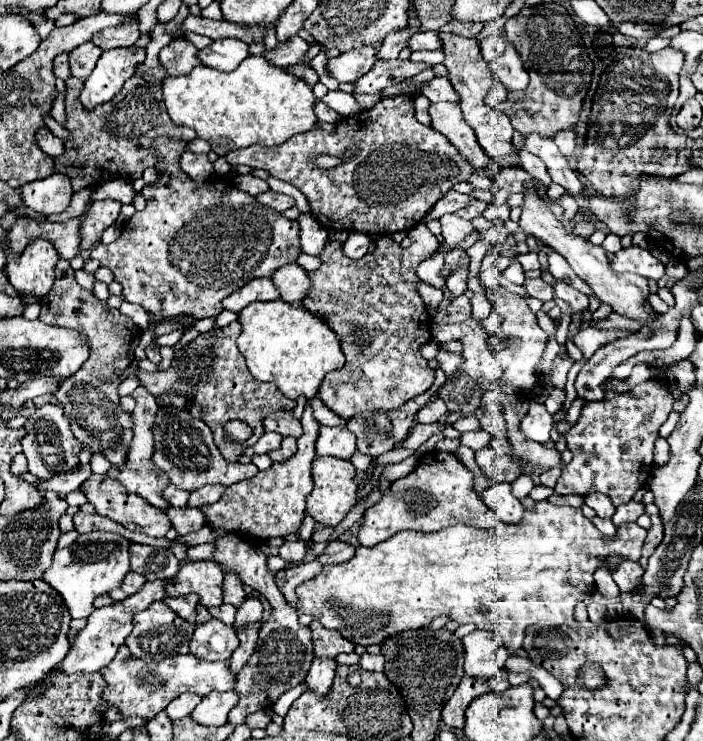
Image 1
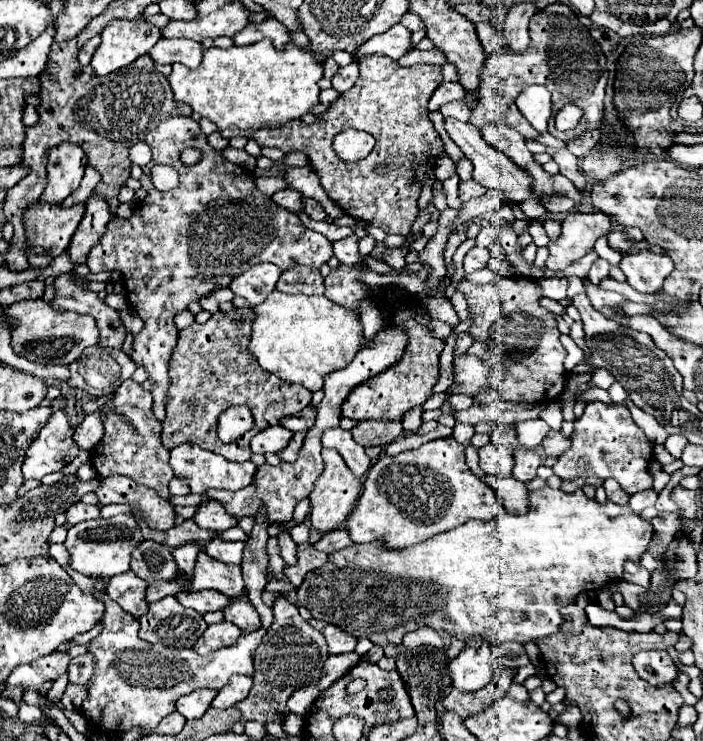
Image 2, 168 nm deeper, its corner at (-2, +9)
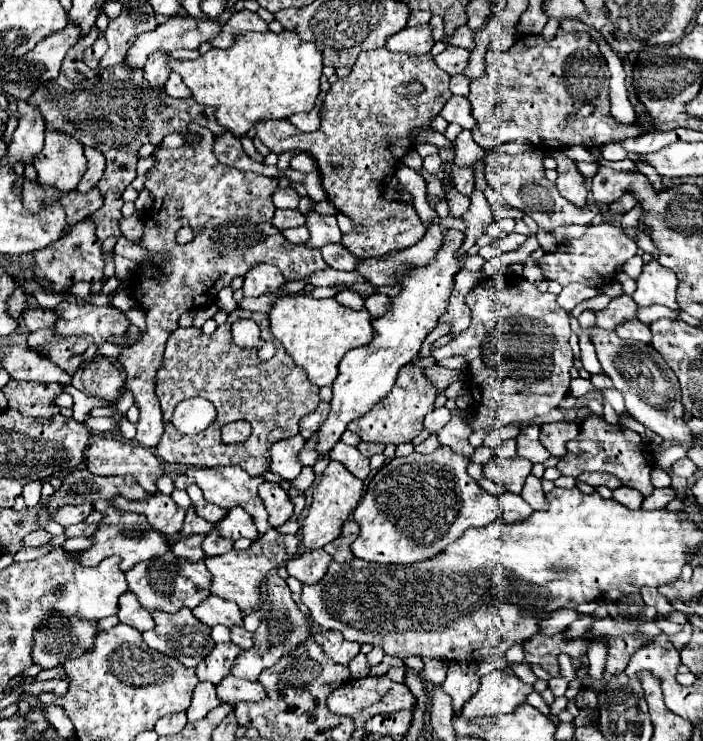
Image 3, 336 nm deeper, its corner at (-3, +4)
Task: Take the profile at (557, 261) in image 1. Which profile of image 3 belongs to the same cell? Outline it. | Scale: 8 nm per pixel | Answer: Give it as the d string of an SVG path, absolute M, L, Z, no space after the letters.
M628 321L620 327L616 327L616 333L622 339L632 339L632 341L640 341L640 343L650 343L652 341L648 325L644 325L642 321Z

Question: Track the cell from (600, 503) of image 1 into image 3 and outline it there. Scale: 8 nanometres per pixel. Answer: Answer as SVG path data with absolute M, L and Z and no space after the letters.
M618 487L618 489L614 489L614 495L612 495L616 501L620 501L620 503L624 503L624 505L628 505L630 509L640 509L640 501L644 501L644 497L642 497L642 493L640 491L636 491L636 489L632 489L632 487Z

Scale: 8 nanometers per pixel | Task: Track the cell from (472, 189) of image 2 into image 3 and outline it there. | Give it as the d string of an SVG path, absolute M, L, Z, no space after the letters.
M454 161L442 163L442 169L444 171L450 171L450 177L454 181L454 187L458 191L464 191L470 197L470 193L474 189L474 173L472 173L472 169L470 167L456 167Z

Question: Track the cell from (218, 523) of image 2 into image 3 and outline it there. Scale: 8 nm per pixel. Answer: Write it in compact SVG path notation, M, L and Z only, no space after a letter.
M232 507L228 511L228 515L218 523L218 529L220 529L220 535L224 535L226 539L232 539L232 541L236 541L240 537L246 537L250 541L260 539L252 517L242 507Z

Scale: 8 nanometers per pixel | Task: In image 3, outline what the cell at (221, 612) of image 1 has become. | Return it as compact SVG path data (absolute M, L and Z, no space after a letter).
M232 627L230 633L232 633L232 643L236 643L240 649L246 651L252 647L252 633L246 631L244 627Z

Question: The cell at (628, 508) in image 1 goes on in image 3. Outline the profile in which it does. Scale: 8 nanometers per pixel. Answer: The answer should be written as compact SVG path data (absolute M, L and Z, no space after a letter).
M666 487L666 489L654 489L654 493L650 497L644 499L642 503L642 509L664 509L672 499L676 499L676 489L672 487Z

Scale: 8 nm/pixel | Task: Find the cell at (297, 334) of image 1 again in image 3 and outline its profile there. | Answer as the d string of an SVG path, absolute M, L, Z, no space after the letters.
M280 297L272 311L270 311L270 329L272 335L286 347L286 351L294 357L296 365L300 365L306 373L308 379L318 385L332 385L336 379L336 371L338 371L338 363L342 359L344 353L348 353L354 347L362 347L368 345L374 339L374 327L372 327L372 317L366 309L350 309L340 305L336 299L314 299L314 297Z

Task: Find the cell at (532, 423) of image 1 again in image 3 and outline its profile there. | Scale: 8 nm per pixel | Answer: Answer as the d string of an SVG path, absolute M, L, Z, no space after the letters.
M526 425L520 435L516 437L516 447L518 447L518 455L532 461L532 463L544 463L550 455L544 449L544 445L538 439L540 435L540 427L538 425Z

